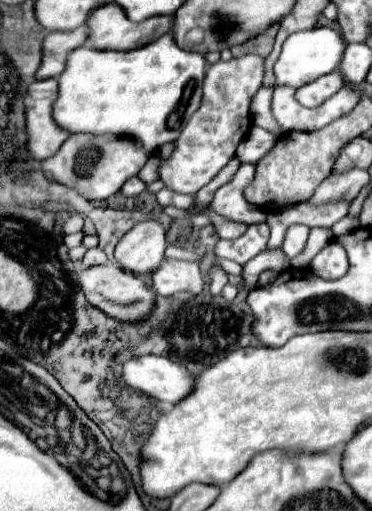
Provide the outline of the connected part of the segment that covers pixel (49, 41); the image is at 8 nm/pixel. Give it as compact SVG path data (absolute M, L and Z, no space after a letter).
M81 26L71 32L49 32L43 40L43 58L41 68L35 72L37 80L55 78L63 72L67 54L87 42L87 26Z

